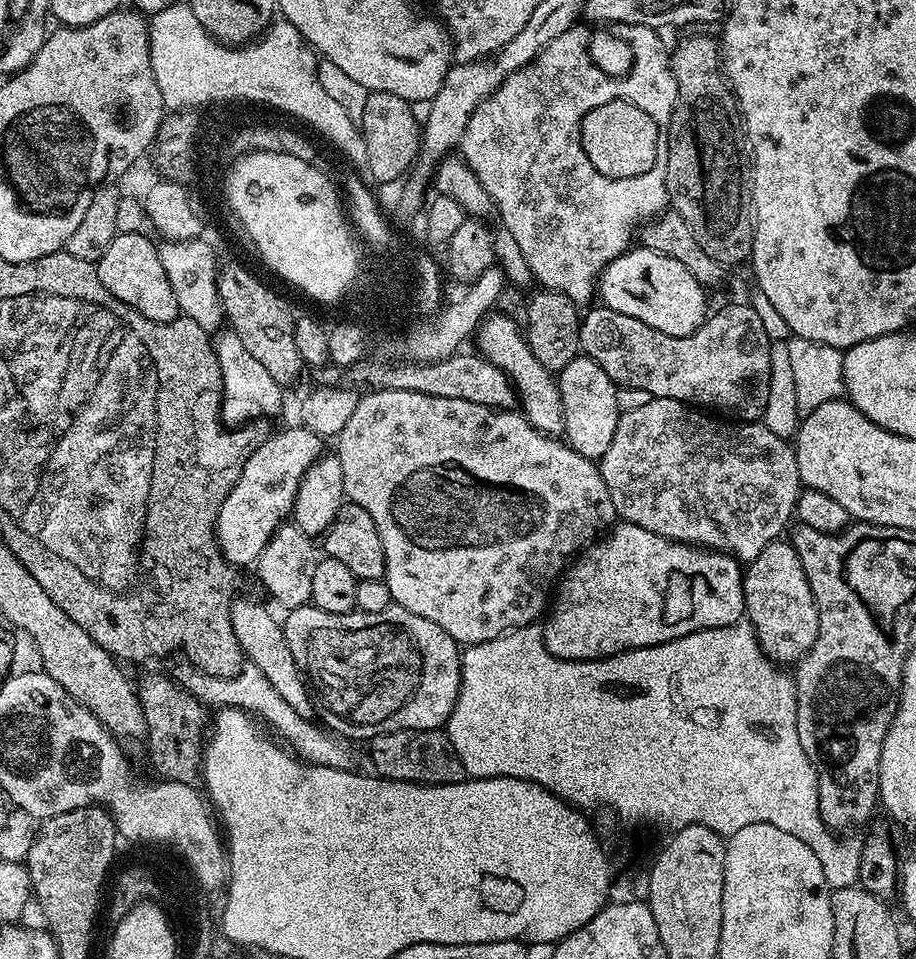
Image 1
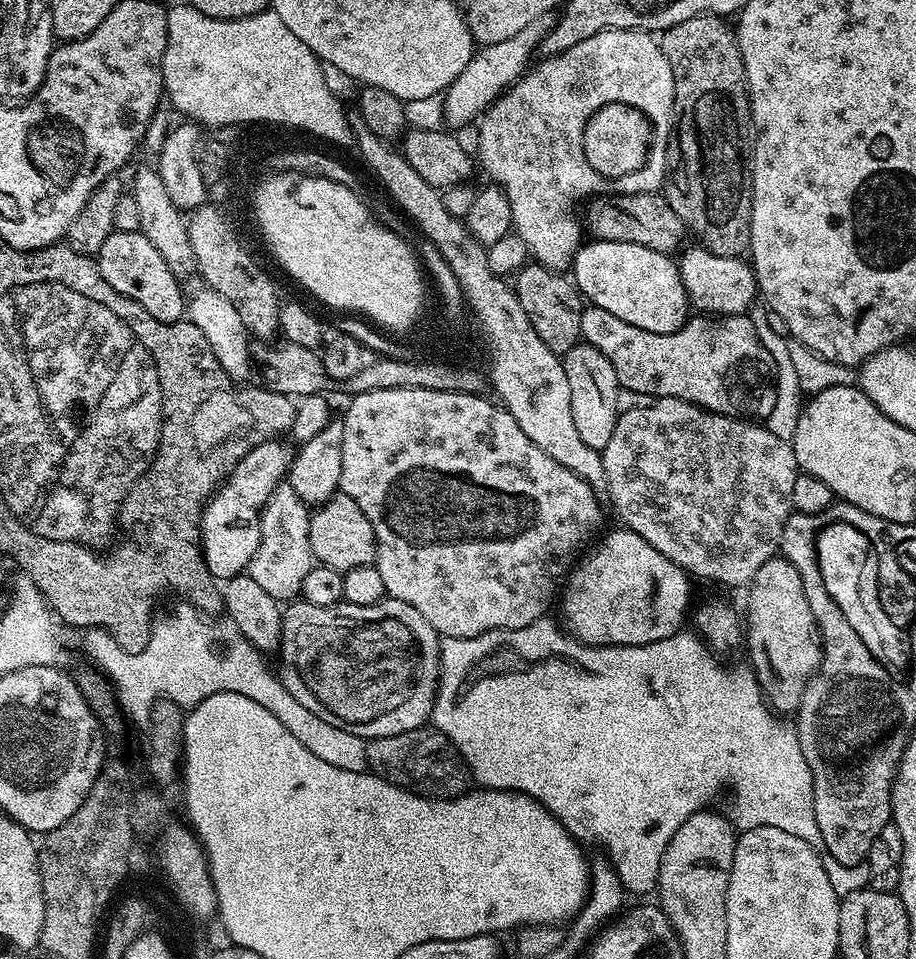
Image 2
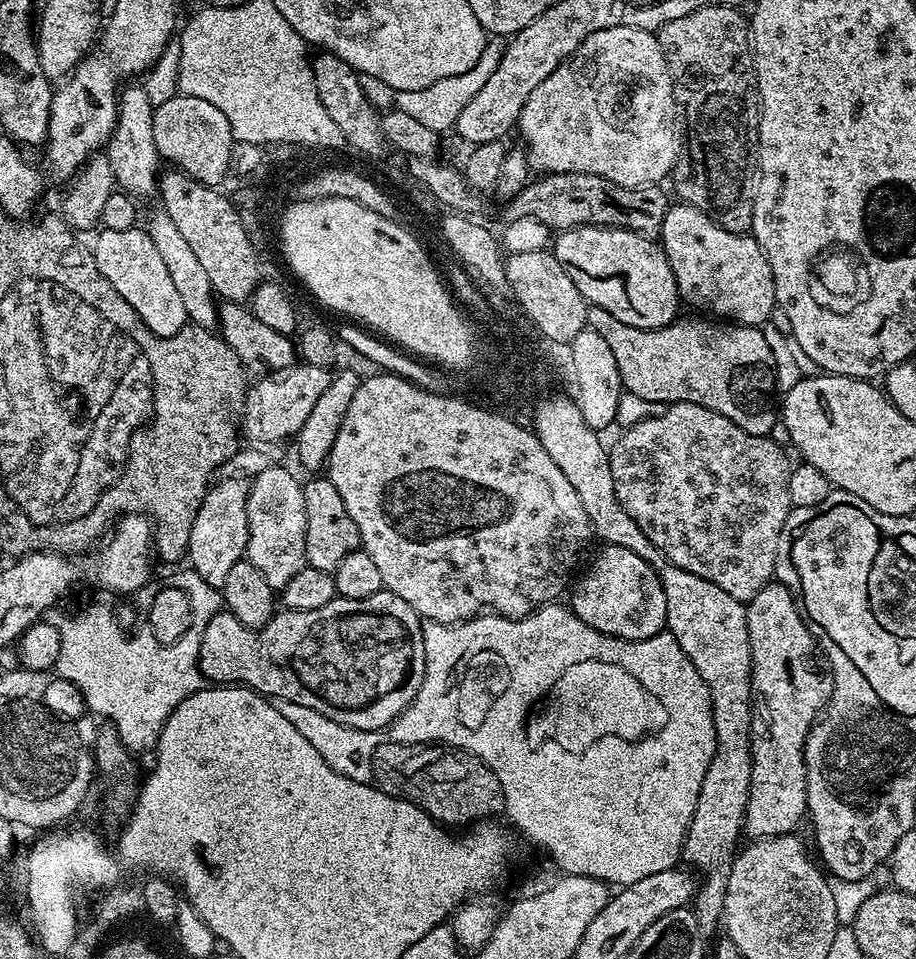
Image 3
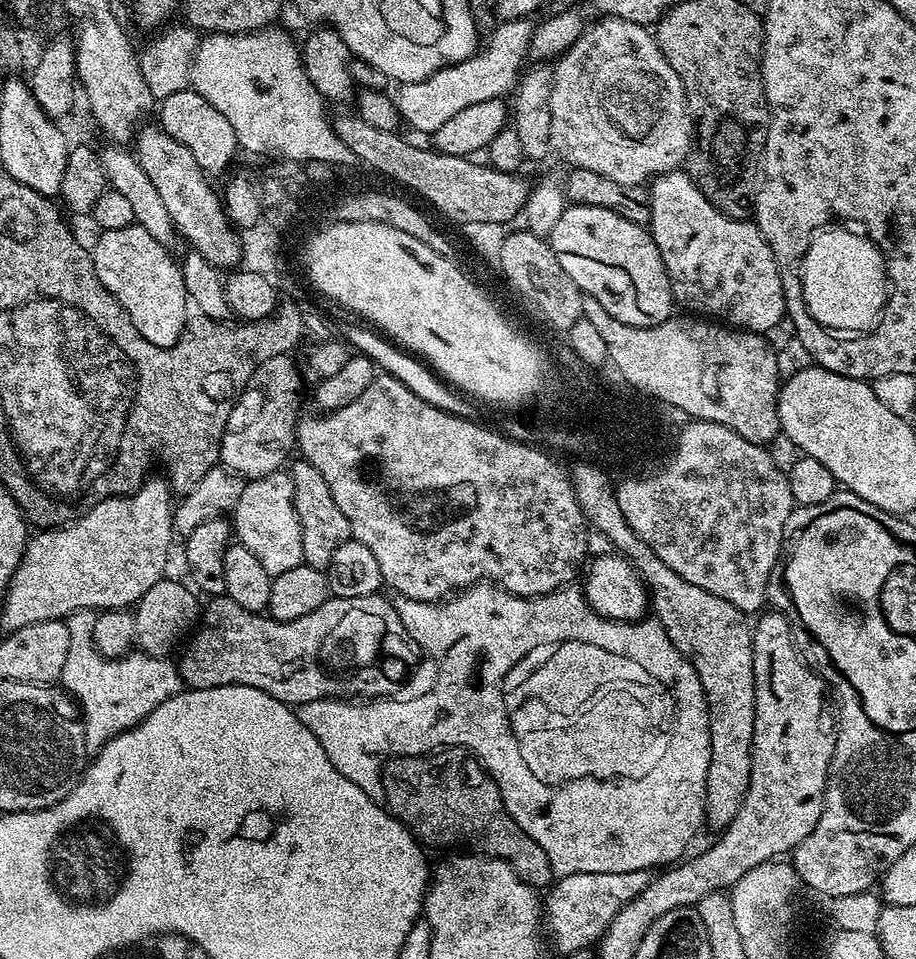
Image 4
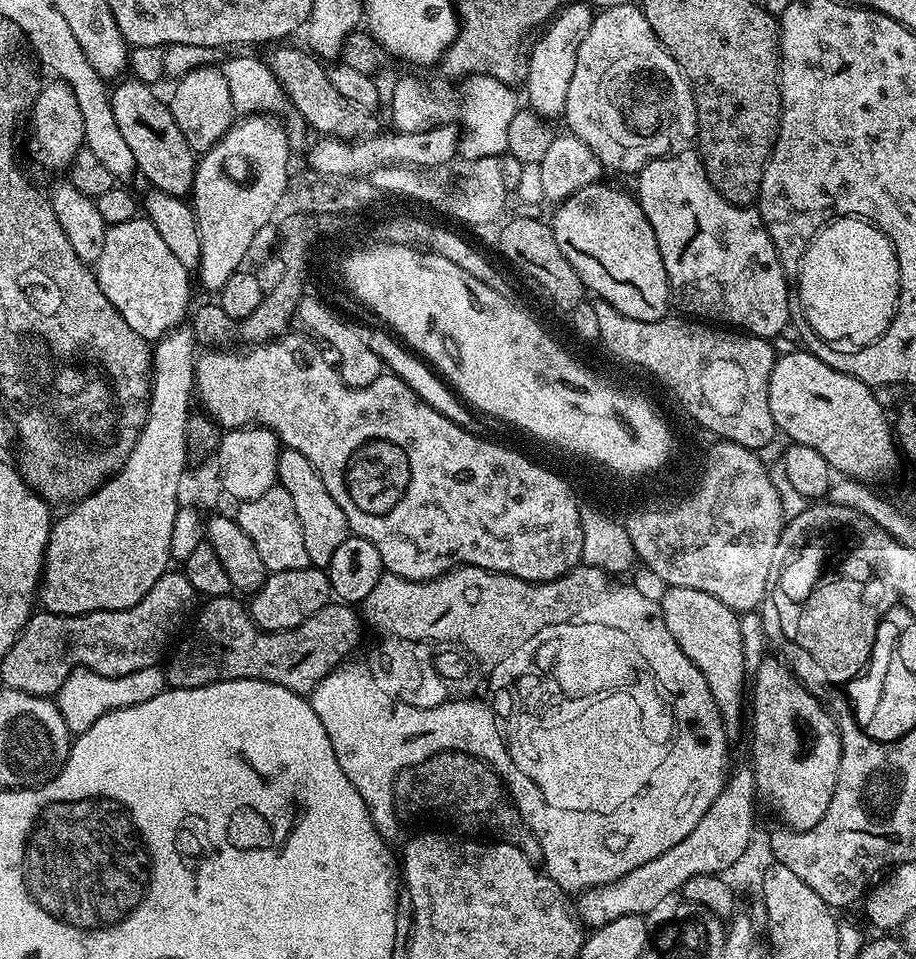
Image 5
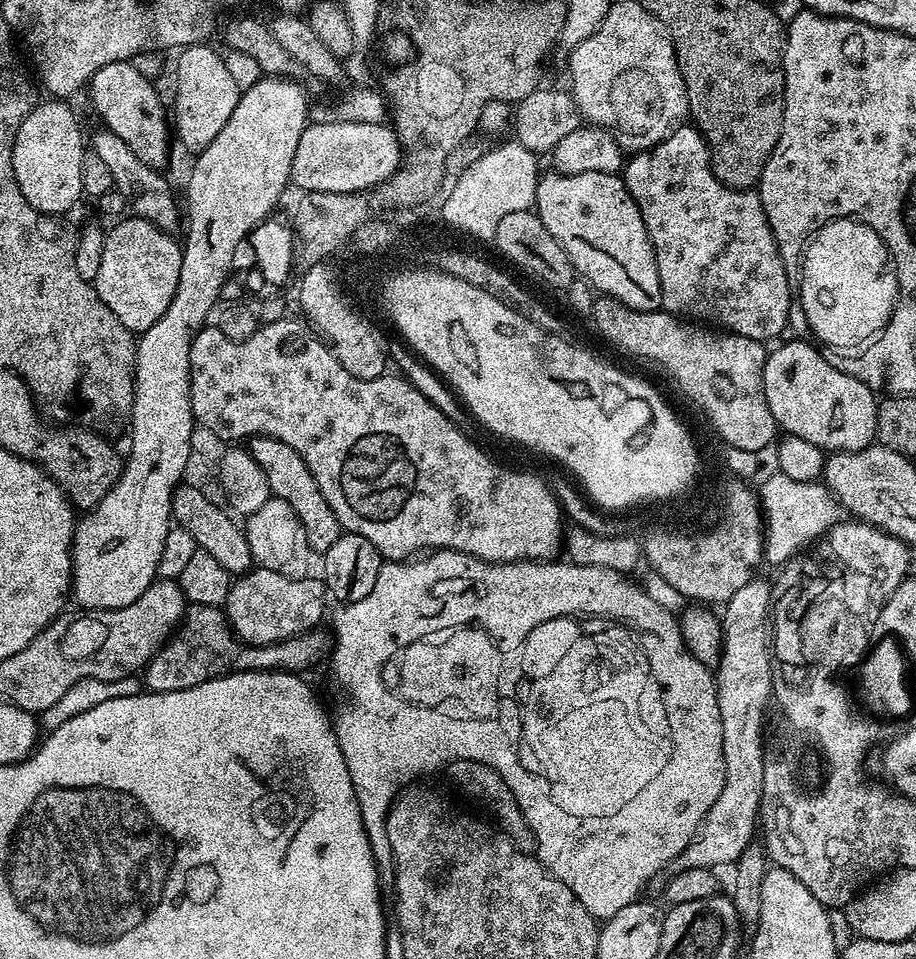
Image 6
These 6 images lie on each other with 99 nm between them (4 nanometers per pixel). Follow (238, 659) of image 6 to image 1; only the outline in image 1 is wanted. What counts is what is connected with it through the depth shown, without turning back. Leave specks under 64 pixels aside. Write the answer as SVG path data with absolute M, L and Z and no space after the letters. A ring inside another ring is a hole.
M311 603L291 609L283 617L286 643L294 654L301 673L306 677L315 699L324 707L323 727L341 738L353 736L364 740L385 734L402 734L406 730L440 730L445 727L460 693L461 645L442 626L434 626L418 614L395 606L378 610L378 614L347 612L326 614Z

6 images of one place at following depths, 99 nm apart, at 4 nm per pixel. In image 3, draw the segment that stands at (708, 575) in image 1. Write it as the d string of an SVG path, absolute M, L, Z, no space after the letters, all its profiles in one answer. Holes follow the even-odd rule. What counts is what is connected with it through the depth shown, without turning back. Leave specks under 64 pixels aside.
M604 544L580 581L571 589L572 612L594 630L623 640L645 640L666 628L666 598L655 570L634 550Z

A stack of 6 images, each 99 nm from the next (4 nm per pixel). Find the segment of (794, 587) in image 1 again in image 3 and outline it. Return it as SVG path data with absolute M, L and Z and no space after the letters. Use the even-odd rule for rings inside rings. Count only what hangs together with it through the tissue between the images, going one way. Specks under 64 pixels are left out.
M769 582L762 586L762 590L758 590L758 594L754 594L752 600L747 601L746 607L752 651L752 687L755 695L759 699L761 696L765 706L769 708L769 720L765 728L755 729L752 738L752 773L744 815L744 832L752 838L787 836L797 831L800 819L805 819L808 810L804 747L808 731L818 720L818 713L832 699L832 673L818 655L816 638L800 613L791 588L779 582Z

